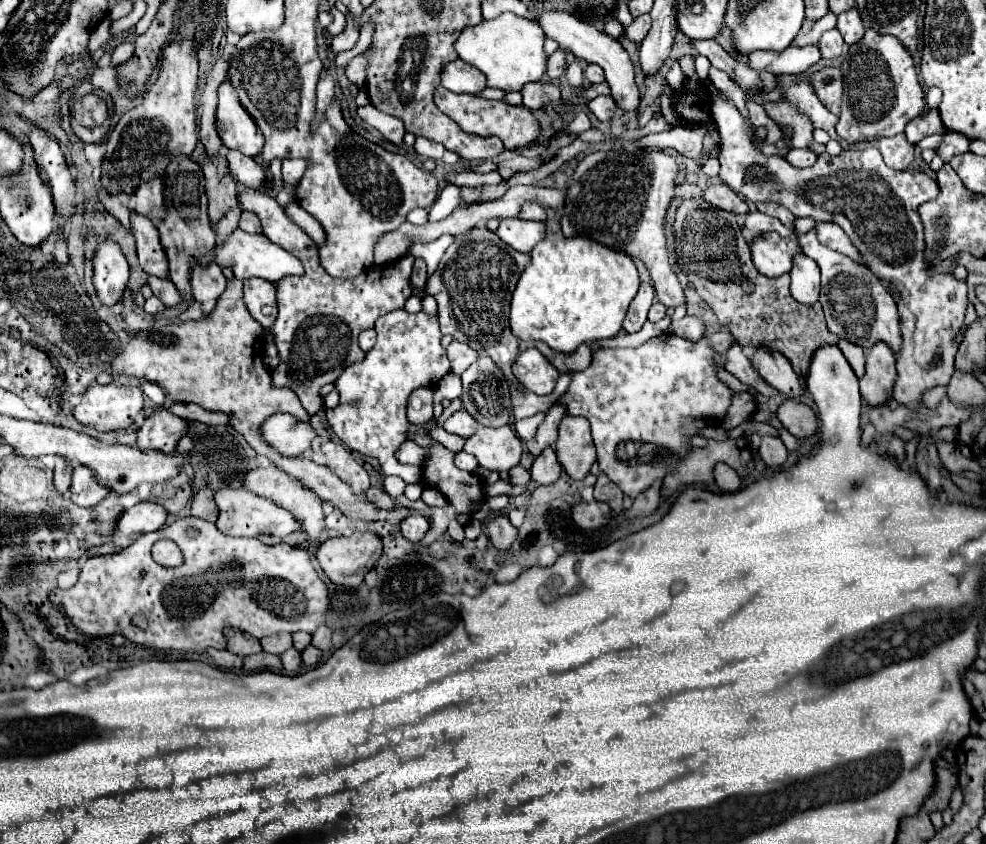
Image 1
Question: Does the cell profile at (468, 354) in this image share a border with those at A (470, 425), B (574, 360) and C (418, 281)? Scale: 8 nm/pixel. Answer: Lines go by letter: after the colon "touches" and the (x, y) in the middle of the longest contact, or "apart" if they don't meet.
A: apart
B: apart
C: apart

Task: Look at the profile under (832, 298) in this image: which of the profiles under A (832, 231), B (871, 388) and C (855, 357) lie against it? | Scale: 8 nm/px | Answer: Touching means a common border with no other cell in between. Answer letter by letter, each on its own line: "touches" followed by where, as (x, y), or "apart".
A: touches (835, 250)
B: touches (885, 343)
C: touches (853, 342)

